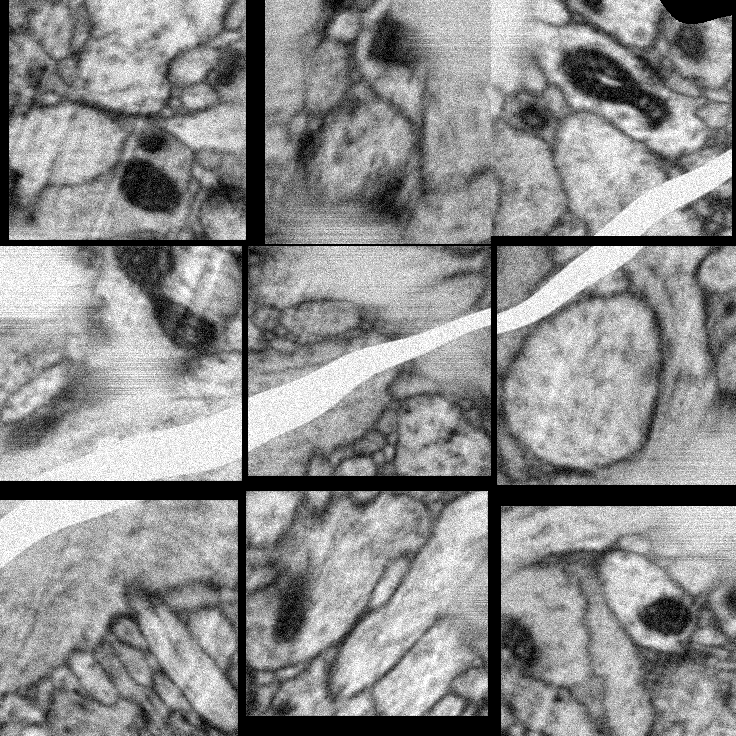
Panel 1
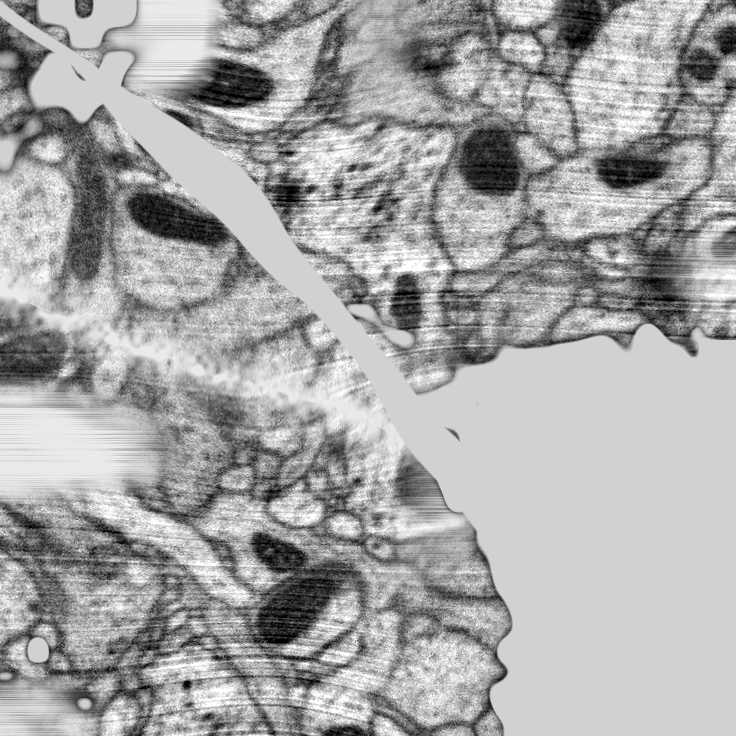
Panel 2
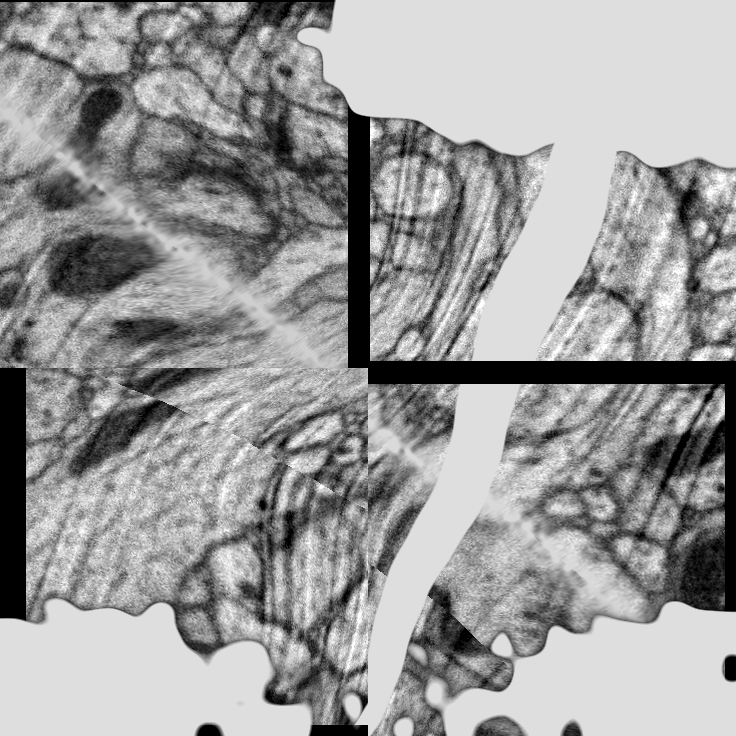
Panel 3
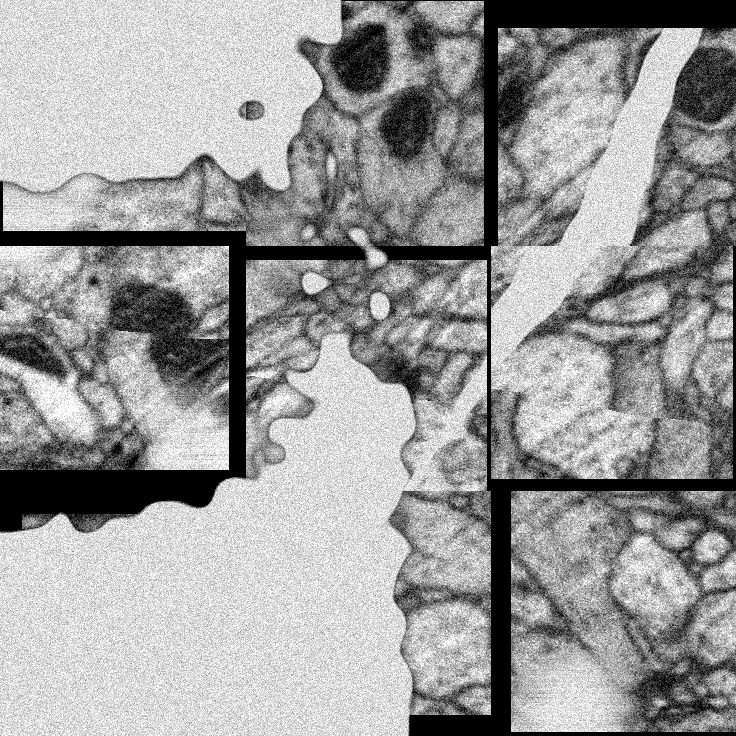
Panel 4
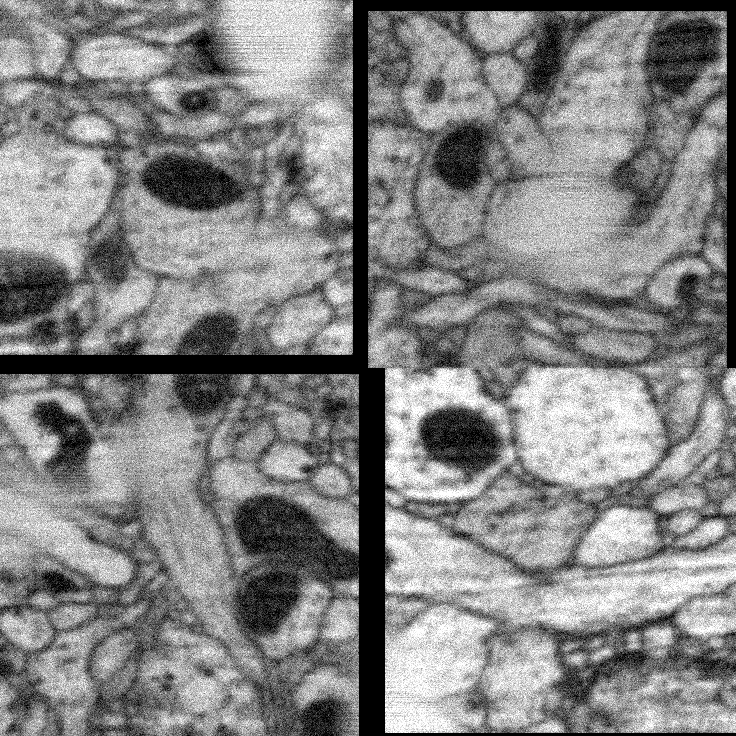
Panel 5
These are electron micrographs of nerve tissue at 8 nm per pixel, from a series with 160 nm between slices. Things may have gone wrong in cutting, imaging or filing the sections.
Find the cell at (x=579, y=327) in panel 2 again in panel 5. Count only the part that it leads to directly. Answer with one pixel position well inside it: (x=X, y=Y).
(x=615, y=346)

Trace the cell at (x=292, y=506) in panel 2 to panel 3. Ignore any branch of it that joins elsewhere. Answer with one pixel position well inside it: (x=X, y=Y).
(x=323, y=429)

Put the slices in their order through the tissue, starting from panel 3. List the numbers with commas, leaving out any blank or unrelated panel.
3, 1, 4, 5, 2

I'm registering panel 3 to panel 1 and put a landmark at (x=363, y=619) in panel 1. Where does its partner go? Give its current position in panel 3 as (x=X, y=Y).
(x=360, y=593)

